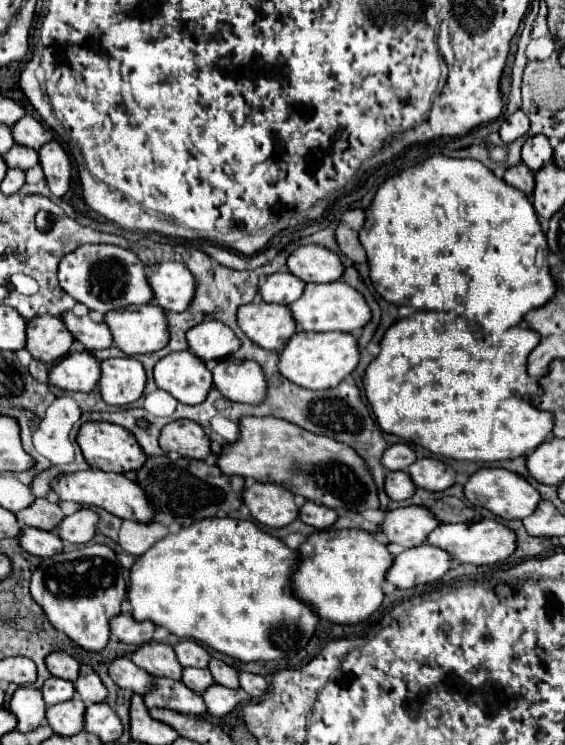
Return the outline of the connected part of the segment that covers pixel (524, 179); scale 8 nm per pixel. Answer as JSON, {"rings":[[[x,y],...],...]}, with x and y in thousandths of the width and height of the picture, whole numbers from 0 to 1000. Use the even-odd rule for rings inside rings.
{"rings":[[[917,219],[892,232],[892,243],[903,248],[913,248],[920,256],[927,256],[935,264],[942,264],[945,256],[945,230],[935,227],[927,219]]]}

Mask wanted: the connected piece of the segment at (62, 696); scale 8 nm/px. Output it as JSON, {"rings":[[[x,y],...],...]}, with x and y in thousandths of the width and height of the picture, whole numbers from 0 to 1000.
{"rings":[[[103,909],[81,911],[78,922],[74,922],[74,936],[78,936],[81,946],[99,946],[99,944],[120,941],[131,936],[131,930],[135,930],[131,917],[117,914],[117,911],[103,911]]]}

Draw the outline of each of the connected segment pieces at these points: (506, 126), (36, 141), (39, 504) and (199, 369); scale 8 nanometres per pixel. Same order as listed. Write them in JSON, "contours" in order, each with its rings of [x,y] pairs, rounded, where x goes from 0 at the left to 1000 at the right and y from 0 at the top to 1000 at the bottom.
{"contours":[[[[913,149],[903,160],[896,160],[885,170],[885,187],[892,192],[906,192],[913,189],[917,184],[924,184],[931,176],[938,173],[938,162],[935,157],[927,154],[927,149]]],[[[42,154],[28,168],[21,168],[21,184],[32,195],[71,200],[96,181],[71,162],[64,162],[57,154]]],[[[64,670],[53,681],[28,689],[32,699],[50,707],[67,707],[78,713],[96,713],[99,705],[113,697],[113,689],[103,675],[92,675],[85,670]]],[[[315,471],[283,482],[273,493],[276,517],[326,544],[350,544],[375,522],[375,501],[336,471]]]]}

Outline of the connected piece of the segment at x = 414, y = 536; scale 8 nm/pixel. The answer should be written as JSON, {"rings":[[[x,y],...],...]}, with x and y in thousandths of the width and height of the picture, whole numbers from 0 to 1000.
{"rings":[[[722,678],[690,686],[687,697],[680,699],[680,707],[683,705],[687,726],[726,737],[747,732],[758,723],[761,713],[768,713],[779,705],[779,699],[761,683],[743,678]]]}

